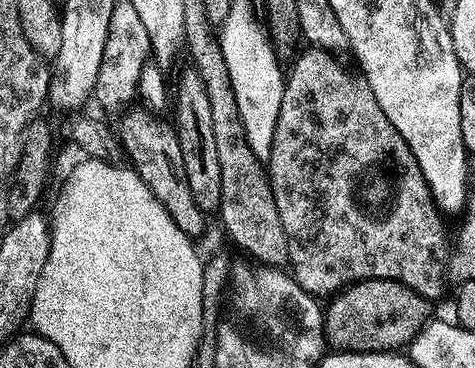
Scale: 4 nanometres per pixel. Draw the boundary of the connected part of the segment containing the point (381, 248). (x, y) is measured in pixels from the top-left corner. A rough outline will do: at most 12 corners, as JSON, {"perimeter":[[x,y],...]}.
{"perimeter":[[308,47],[265,162],[295,281],[428,302],[439,219],[362,79]]}

